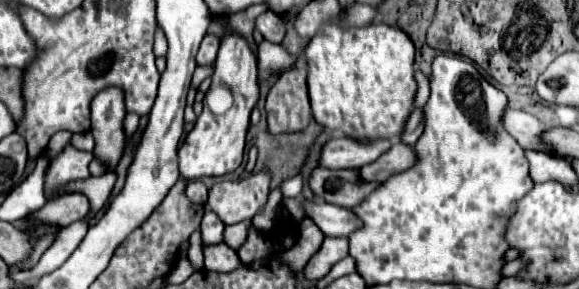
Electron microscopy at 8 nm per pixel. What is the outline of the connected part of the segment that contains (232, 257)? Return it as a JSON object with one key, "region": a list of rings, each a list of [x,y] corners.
{"region":[[[223,242],[203,246],[203,256],[205,256],[205,270],[211,272],[231,272],[241,266],[237,252]]]}

